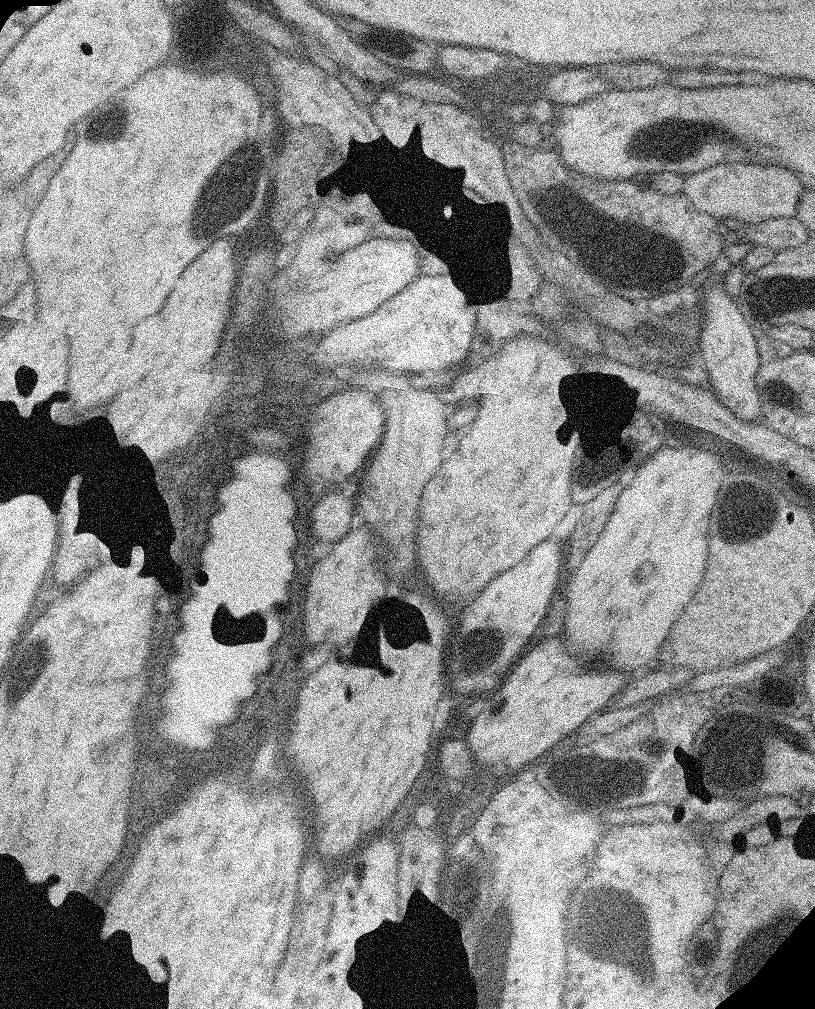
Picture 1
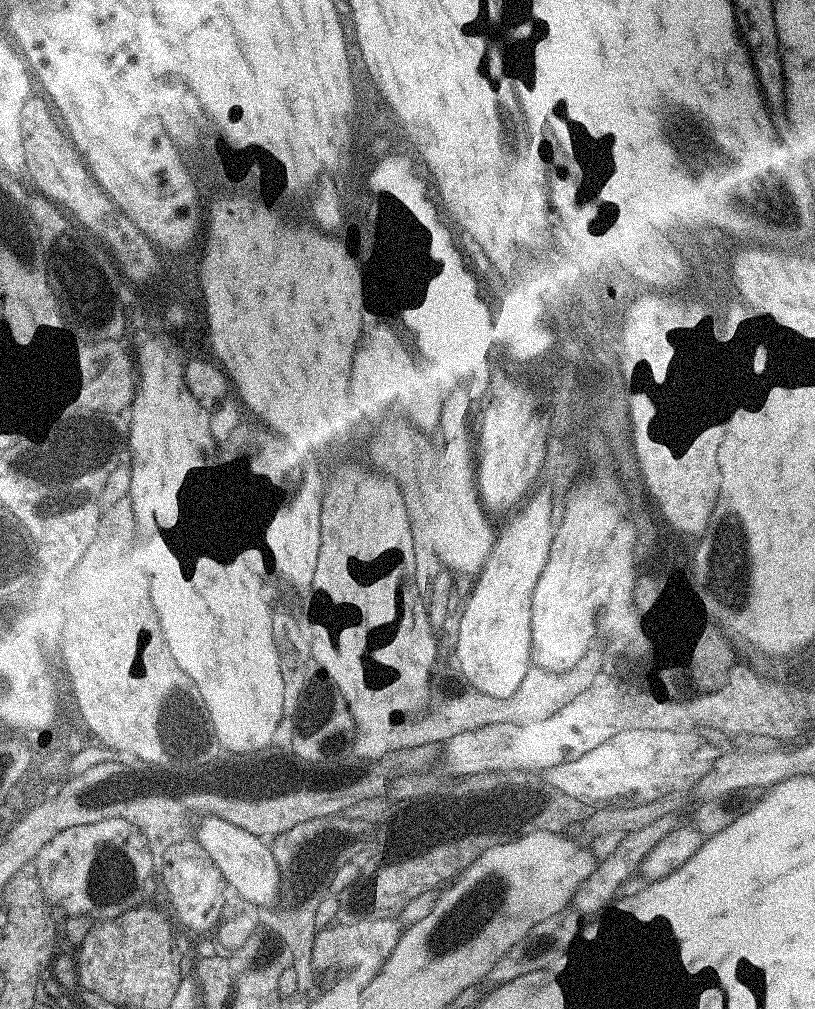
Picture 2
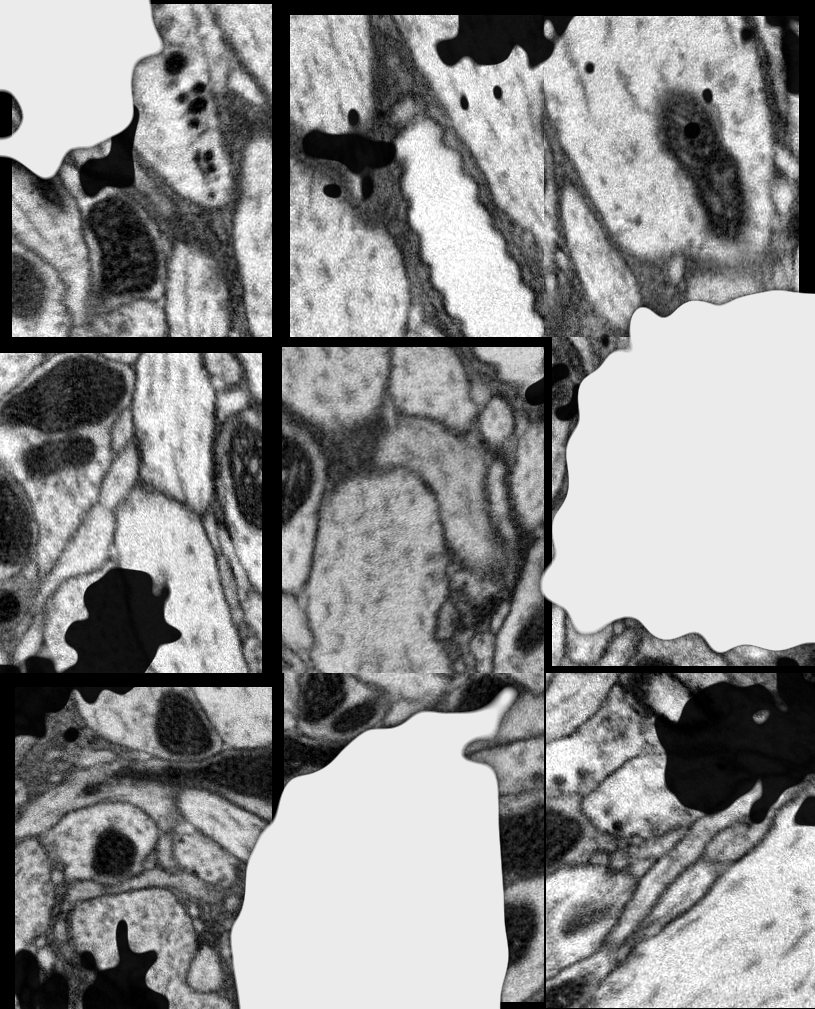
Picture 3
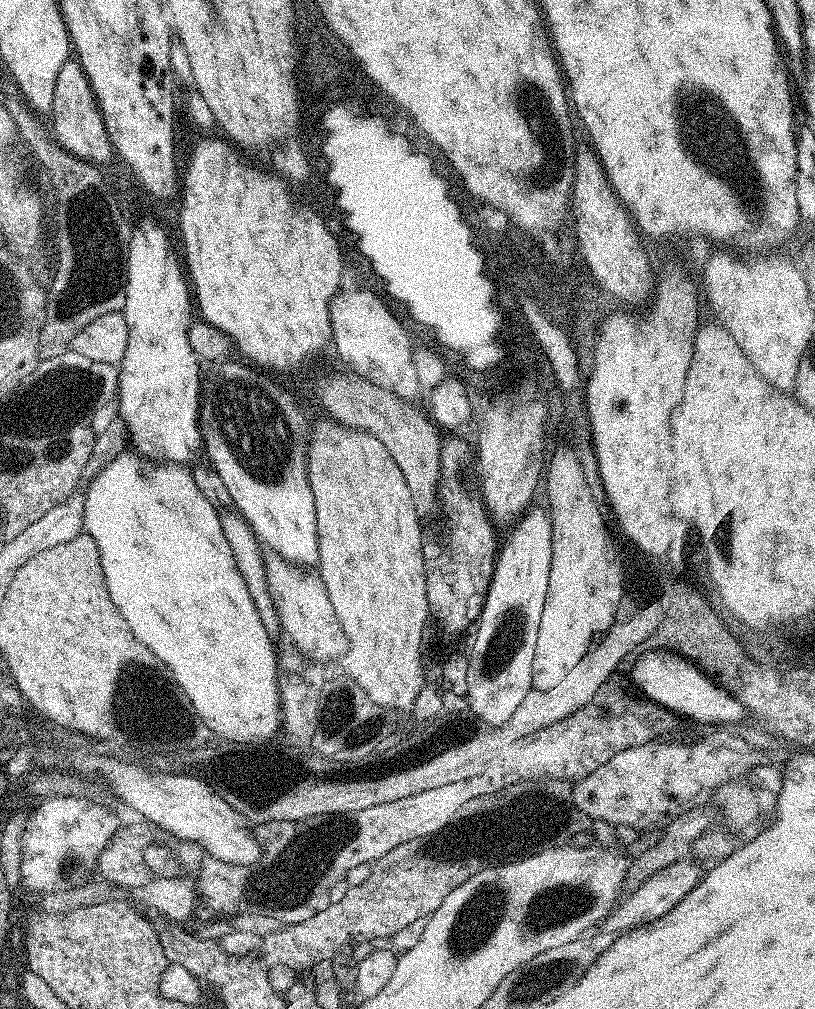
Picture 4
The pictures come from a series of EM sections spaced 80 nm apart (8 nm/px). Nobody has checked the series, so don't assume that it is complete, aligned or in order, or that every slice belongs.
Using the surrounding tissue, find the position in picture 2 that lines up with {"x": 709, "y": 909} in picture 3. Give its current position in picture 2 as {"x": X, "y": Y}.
{"x": 675, "y": 886}

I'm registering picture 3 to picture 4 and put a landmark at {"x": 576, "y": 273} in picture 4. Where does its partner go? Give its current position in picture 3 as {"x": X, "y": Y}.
{"x": 565, "y": 285}

